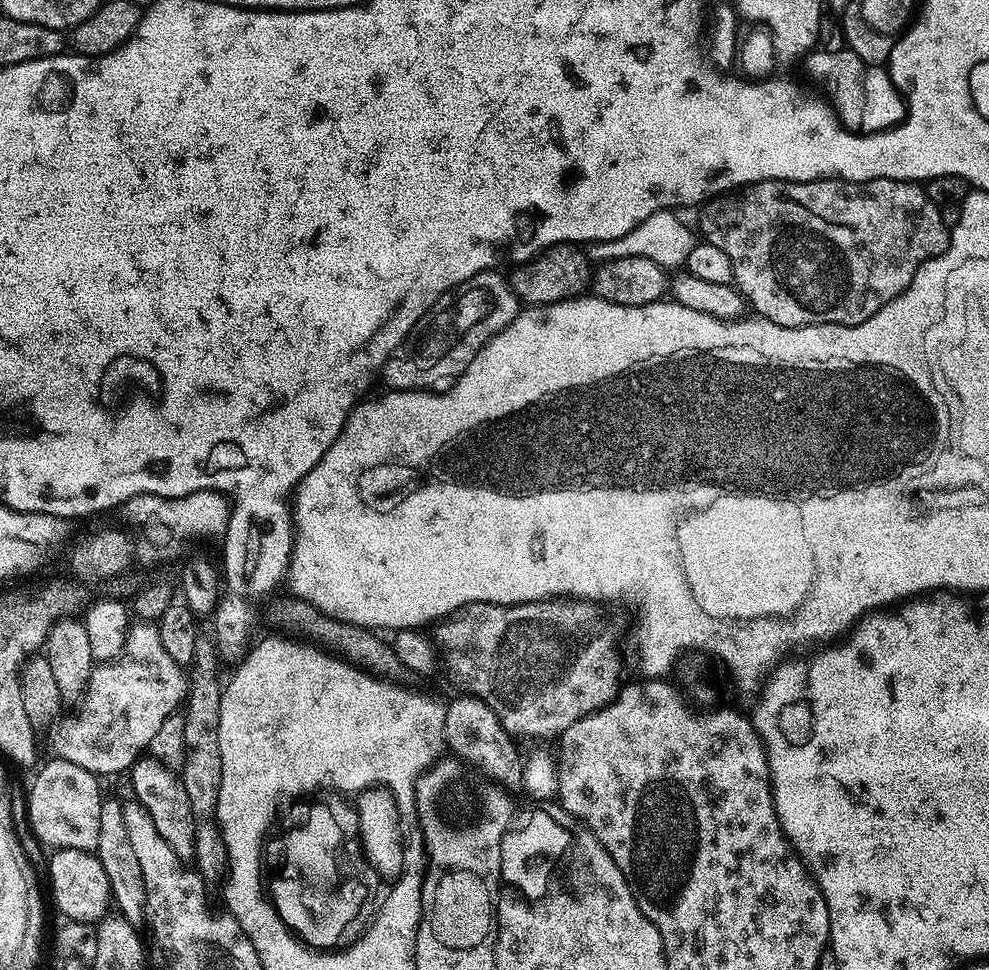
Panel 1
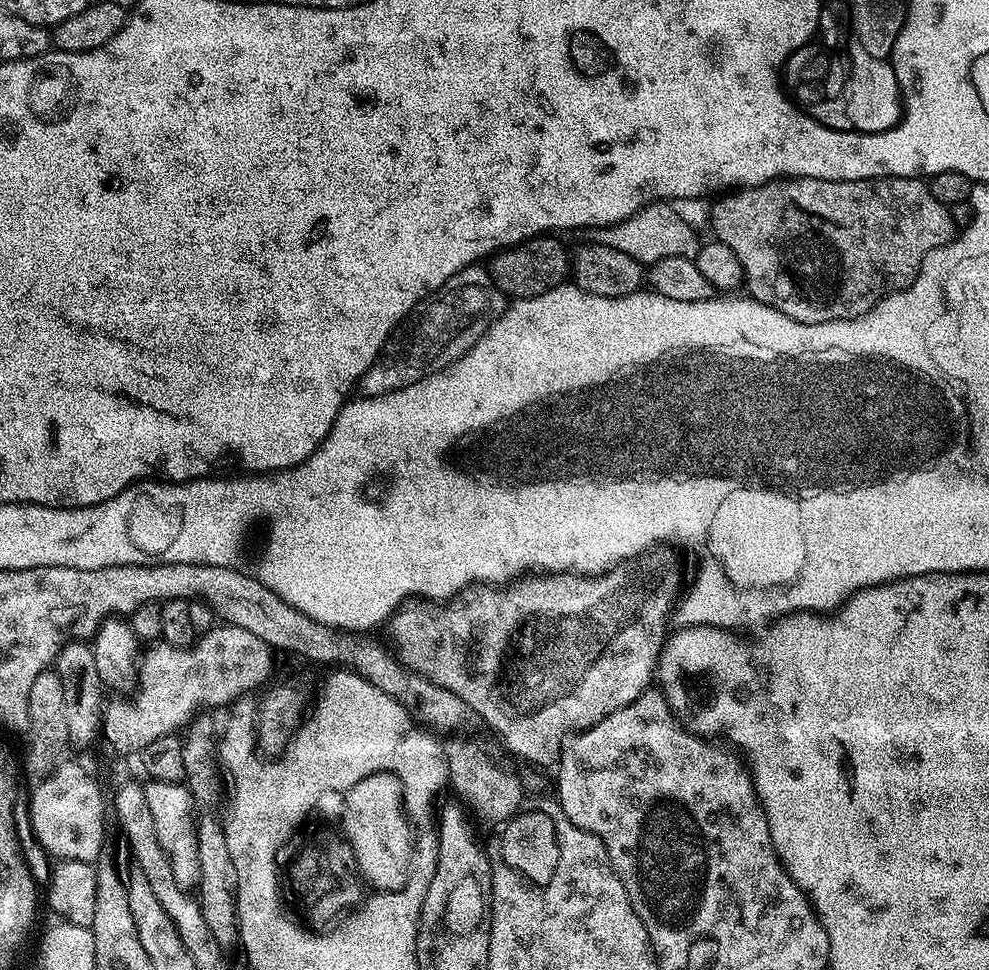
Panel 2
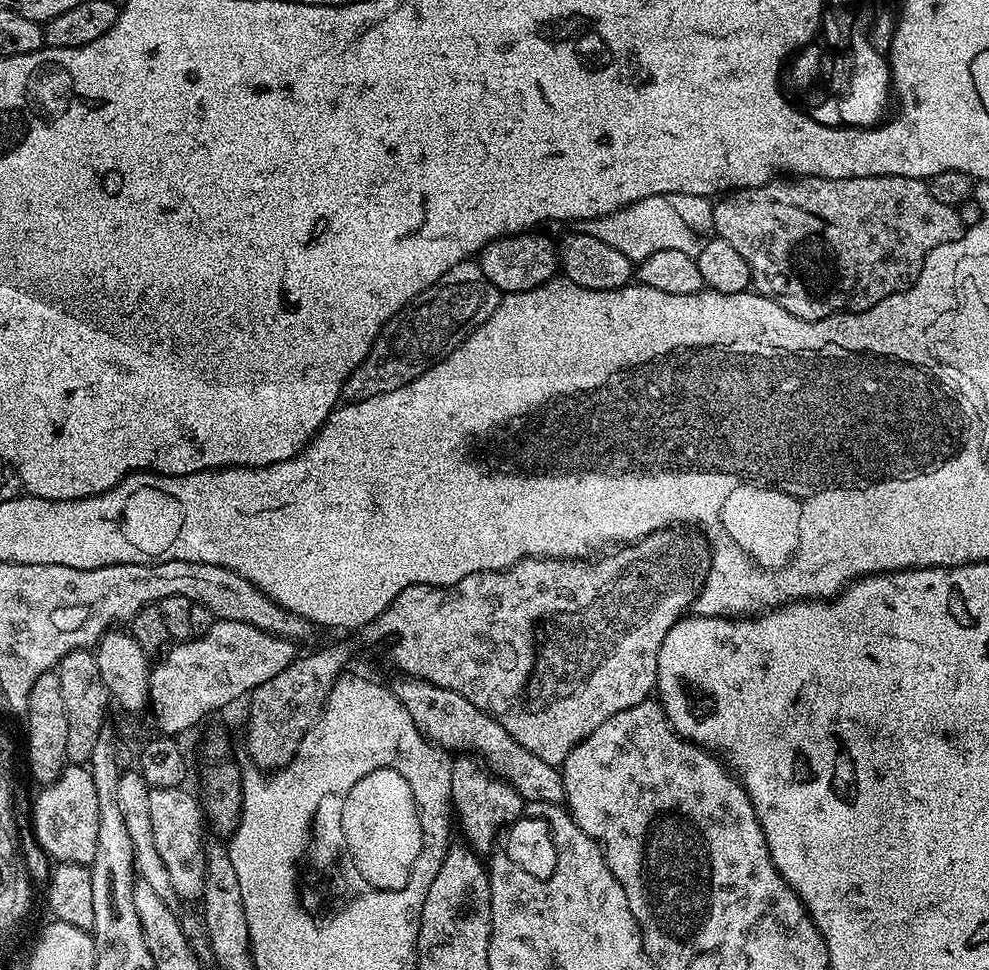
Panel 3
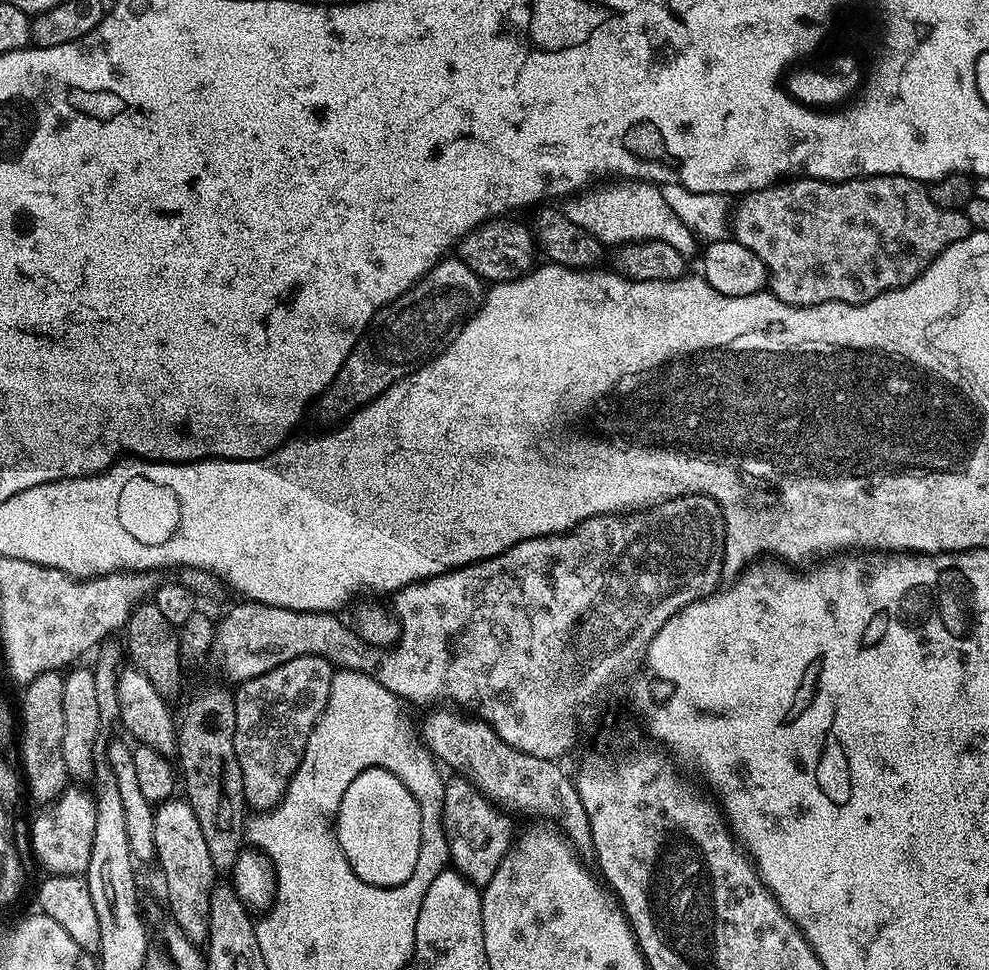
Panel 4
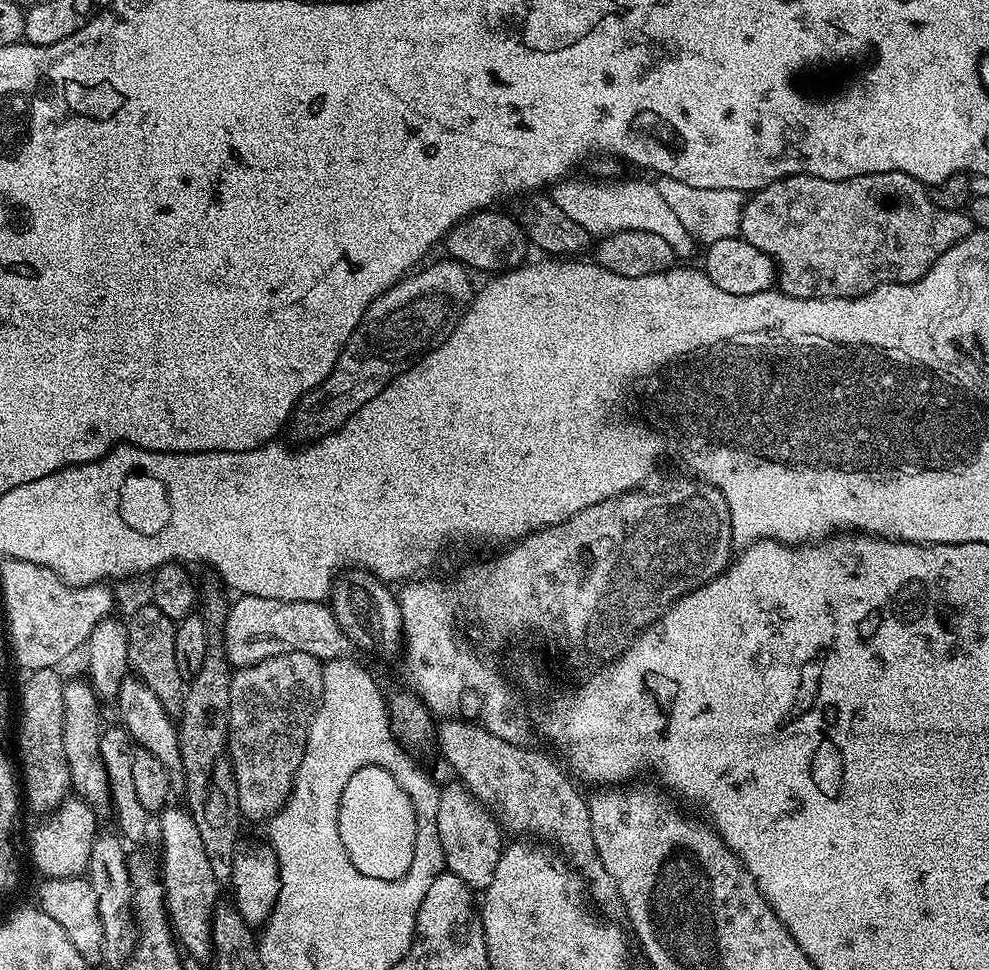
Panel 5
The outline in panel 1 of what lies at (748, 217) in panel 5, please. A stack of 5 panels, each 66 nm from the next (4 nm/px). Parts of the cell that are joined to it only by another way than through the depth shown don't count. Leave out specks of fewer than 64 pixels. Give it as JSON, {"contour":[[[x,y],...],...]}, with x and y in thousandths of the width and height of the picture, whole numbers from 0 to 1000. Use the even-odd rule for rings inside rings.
{"contour":[[[771,186],[765,190],[754,190],[735,200],[721,202],[707,215],[708,230],[706,239],[715,251],[726,254],[738,262],[738,274],[742,274],[740,288],[742,296],[758,314],[759,321],[765,326],[771,326],[779,332],[787,332],[787,336],[819,336],[820,334],[850,334],[863,336],[868,332],[876,332],[891,315],[900,311],[924,287],[928,274],[948,262],[952,262],[959,253],[961,236],[952,229],[950,213],[934,199],[929,189],[921,186],[820,186],[819,188],[803,188],[802,186]]]}

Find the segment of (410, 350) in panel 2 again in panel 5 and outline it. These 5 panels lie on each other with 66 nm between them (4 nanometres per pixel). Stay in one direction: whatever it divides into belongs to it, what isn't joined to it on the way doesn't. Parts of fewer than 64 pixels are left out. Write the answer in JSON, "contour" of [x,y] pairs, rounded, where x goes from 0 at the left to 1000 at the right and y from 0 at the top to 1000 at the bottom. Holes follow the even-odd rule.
{"contour":[[[448,267],[434,276],[426,275],[410,285],[400,296],[387,301],[372,316],[366,332],[358,344],[354,344],[354,353],[350,353],[338,381],[334,381],[332,389],[321,400],[314,400],[299,415],[297,438],[304,455],[323,454],[325,449],[343,443],[391,396],[401,392],[441,356],[455,348],[473,321],[473,314],[477,312],[479,296],[473,286],[476,285],[474,277],[464,268]]]}

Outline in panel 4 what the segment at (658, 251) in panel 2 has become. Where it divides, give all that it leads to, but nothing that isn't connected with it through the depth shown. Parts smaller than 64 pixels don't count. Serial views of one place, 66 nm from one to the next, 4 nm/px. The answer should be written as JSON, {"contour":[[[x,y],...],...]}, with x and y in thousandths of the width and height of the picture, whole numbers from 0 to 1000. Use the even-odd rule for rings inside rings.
{"contour":[[[625,188],[621,194],[609,192],[605,198],[595,196],[581,204],[573,205],[568,218],[580,233],[588,233],[601,245],[605,245],[612,254],[630,254],[633,252],[649,252],[651,249],[673,249],[673,254],[681,254],[686,262],[700,266],[706,260],[706,244],[694,235],[693,230],[677,216],[676,209],[670,204],[664,191],[654,188]]]}

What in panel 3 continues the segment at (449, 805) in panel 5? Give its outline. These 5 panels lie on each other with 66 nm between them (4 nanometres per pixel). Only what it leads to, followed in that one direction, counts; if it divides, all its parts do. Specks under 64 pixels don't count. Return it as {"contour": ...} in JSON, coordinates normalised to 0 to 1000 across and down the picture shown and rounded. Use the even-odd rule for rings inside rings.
{"contour":[[[465,777],[457,785],[455,829],[460,840],[461,837],[465,840],[465,858],[469,861],[468,869],[482,880],[493,880],[503,873],[502,861],[505,860],[506,853],[508,853],[508,858],[511,852],[531,840],[532,826],[526,822],[522,812],[517,812],[511,804],[492,795],[484,782],[476,784],[473,779],[476,778]]]}

